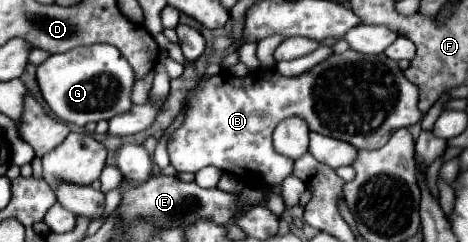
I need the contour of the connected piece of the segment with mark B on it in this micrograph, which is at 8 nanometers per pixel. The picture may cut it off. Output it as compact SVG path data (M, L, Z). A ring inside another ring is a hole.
M354 50L334 54L316 64L312 70L292 78L282 76L276 70L254 70L244 78L218 74L208 80L200 80L198 86L186 94L182 112L184 120L176 130L170 132L168 142L170 164L176 168L176 172L198 172L204 166L216 166L240 180L248 180L248 184L264 182L268 186L280 186L294 168L294 160L278 154L272 148L272 132L278 122L288 116L306 116L312 132L344 140L358 150L374 150L376 142L378 146L384 144L394 131L414 125L422 118L422 112L418 110L418 88L408 82L404 74L398 74L398 70L386 62L384 54L378 58L378 54L358 54Z

